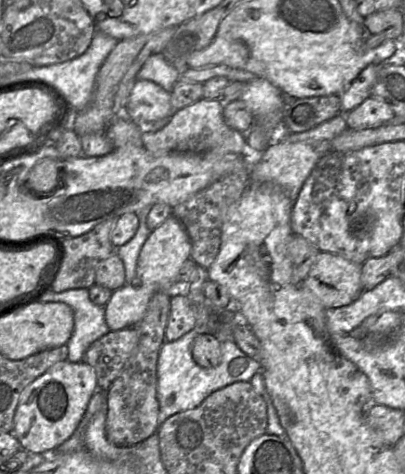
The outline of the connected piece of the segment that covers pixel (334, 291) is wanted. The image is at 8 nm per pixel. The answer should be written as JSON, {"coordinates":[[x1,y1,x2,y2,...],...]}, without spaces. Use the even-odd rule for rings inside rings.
{"coordinates":[[319,252,300,286,312,293,325,309,349,305,364,291,361,265,337,254]]}

